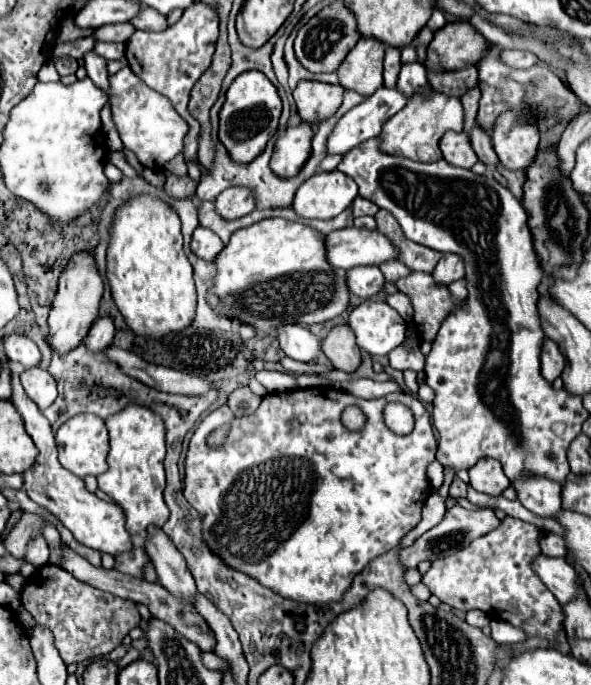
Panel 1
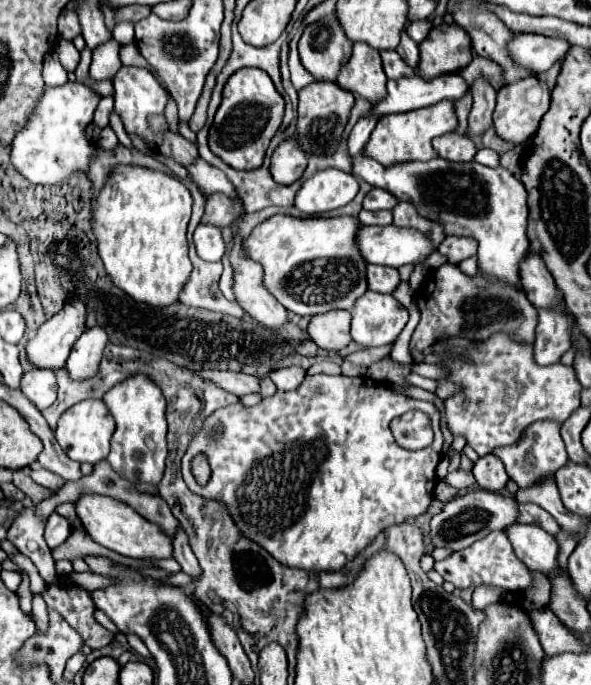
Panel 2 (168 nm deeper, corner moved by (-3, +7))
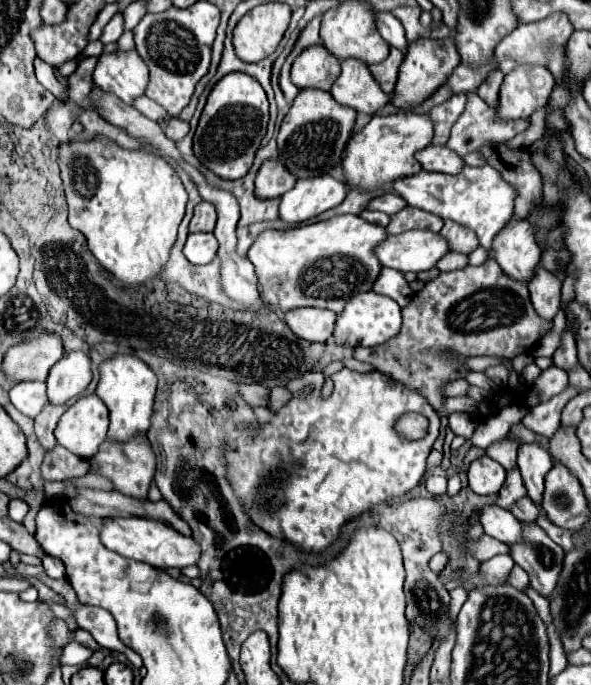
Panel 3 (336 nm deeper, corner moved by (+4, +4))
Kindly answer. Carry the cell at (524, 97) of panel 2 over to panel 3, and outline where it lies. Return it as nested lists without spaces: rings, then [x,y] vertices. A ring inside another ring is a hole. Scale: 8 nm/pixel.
[[[517,67],[517,71],[511,71],[505,75],[505,81],[501,85],[499,103],[497,103],[497,117],[503,121],[519,121],[529,119],[537,109],[545,107],[549,101],[549,95],[555,87],[553,75],[545,67]]]

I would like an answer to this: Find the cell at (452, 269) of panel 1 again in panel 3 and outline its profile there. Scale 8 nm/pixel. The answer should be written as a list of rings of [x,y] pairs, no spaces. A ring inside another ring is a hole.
[[[445,221],[439,235],[447,239],[451,251],[457,251],[457,253],[463,253],[463,255],[469,255],[471,251],[475,251],[479,247],[479,241],[473,235],[473,231],[465,229],[465,227],[461,227],[459,223],[453,223],[453,221]]]

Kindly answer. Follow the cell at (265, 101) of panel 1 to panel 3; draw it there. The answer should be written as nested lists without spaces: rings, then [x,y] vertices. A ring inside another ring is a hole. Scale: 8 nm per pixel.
[[[245,73],[225,75],[209,93],[193,139],[193,151],[199,161],[221,179],[241,179],[249,173],[255,151],[267,133],[269,101],[257,79]]]

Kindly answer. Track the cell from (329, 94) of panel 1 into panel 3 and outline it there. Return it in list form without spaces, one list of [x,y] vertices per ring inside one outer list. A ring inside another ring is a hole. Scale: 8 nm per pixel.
[[[301,89],[289,113],[285,115],[277,135],[279,161],[297,179],[331,173],[335,167],[339,167],[343,159],[343,151],[355,123],[355,115],[357,115],[355,109],[339,105],[327,91]]]

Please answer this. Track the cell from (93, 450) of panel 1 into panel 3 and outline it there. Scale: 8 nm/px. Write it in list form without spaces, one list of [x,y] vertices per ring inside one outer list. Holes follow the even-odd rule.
[[[95,395],[77,399],[59,419],[55,429],[57,445],[81,459],[91,459],[105,441],[109,411]]]

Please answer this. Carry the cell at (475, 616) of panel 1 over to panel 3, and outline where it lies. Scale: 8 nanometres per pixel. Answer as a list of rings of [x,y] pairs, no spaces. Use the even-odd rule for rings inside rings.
[[[495,555],[487,561],[481,563],[481,577],[483,577],[483,585],[503,585],[505,579],[509,577],[511,569],[513,569],[513,559],[511,555]]]

